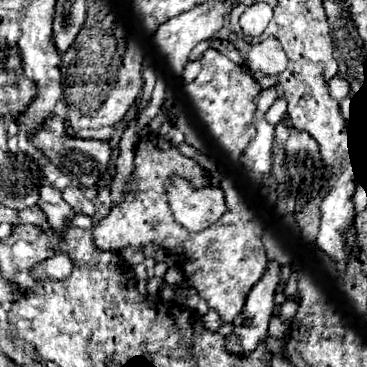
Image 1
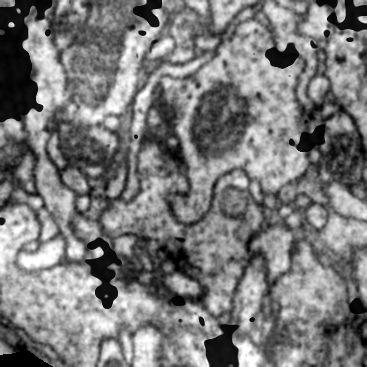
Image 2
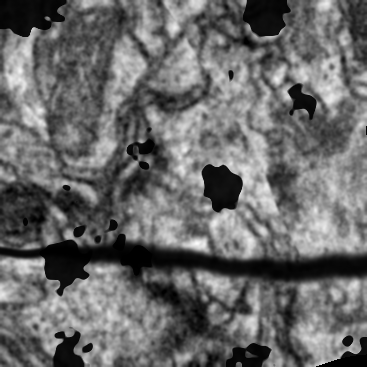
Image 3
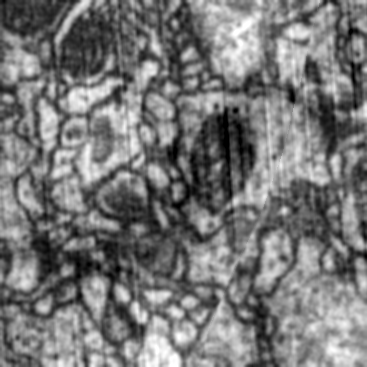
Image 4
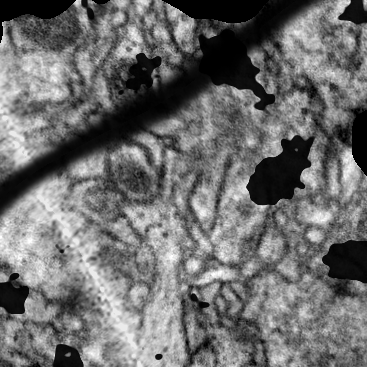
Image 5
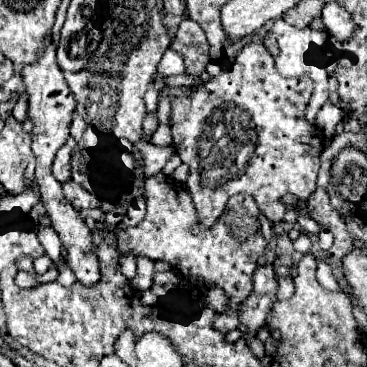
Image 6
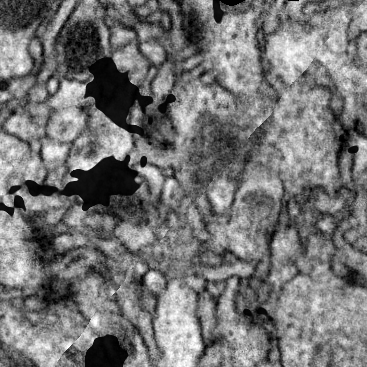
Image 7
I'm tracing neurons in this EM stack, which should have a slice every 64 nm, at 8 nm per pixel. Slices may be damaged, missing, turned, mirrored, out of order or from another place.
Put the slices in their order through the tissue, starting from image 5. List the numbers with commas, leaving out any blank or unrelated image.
5, 7, 4, 6, 2, 1, 3

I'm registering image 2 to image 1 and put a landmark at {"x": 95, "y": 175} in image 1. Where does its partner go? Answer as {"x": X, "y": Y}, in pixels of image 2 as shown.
{"x": 95, "y": 162}

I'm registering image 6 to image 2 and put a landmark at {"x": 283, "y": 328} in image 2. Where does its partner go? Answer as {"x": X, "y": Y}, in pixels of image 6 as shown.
{"x": 286, "y": 351}

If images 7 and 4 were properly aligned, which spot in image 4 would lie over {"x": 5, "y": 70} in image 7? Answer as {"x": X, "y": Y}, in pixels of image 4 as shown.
{"x": 14, "y": 73}

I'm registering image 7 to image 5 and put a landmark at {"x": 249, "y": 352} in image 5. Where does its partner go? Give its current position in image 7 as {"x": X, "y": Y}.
{"x": 264, "y": 349}

